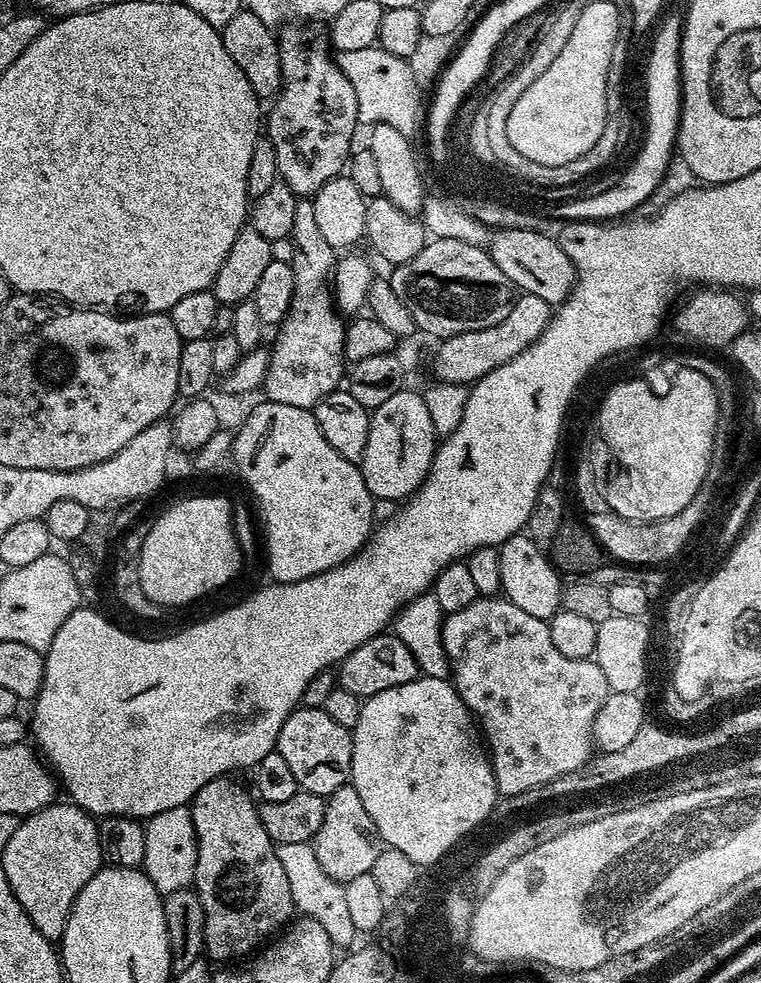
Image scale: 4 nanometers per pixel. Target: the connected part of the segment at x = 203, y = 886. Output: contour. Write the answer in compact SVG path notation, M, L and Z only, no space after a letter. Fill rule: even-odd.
M220 776L206 782L190 805L196 831L194 891L204 911L204 952L212 962L236 962L247 952L255 953L294 916L290 882L278 862L277 845L262 826L257 801L247 787L232 780Z

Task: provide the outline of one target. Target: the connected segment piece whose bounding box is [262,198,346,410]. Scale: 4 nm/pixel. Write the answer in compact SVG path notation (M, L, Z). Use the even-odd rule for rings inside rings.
M297 199L294 210L294 226L290 235L294 246L294 258L292 269L294 270L294 298L292 308L283 324L279 325L276 336L276 345L271 345L268 357L268 373L262 385L262 392L268 400L273 400L286 406L298 406L299 408L315 409L316 404L326 394L337 391L341 387L346 376L346 361L344 359L344 330L345 321L338 311L333 293L330 291L330 281L334 276L334 269L338 259L337 249L326 242L326 238L318 230L316 219L314 219L314 206L311 199Z

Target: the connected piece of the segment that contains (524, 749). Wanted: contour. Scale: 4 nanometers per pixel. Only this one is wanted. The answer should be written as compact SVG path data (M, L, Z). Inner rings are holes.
M480 596L466 610L445 615L440 637L448 655L450 680L482 729L501 797L542 787L562 774L578 770L593 758L592 727L610 695L606 674L602 674L595 659L566 658L558 650L547 620L526 614L526 610L506 598Z

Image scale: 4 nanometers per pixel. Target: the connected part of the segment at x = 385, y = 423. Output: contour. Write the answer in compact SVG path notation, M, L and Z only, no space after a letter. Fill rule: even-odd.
M408 391L390 394L382 406L370 412L372 421L366 438L366 454L362 454L358 467L376 500L407 501L424 483L436 457L438 434L434 422L430 422L430 410L426 410L426 402L419 391Z

